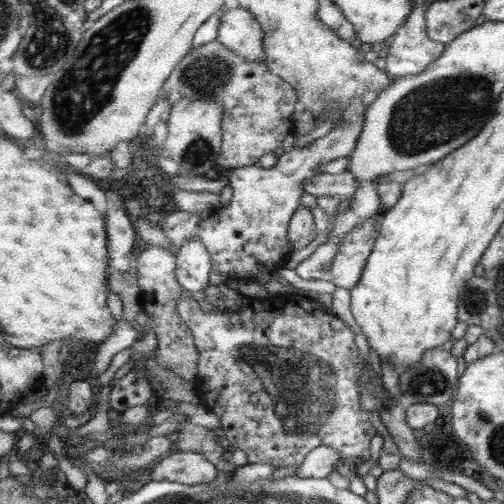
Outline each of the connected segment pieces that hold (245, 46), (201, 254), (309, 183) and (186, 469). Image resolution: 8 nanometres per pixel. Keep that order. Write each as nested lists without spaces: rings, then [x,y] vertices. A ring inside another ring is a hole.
[[[224,7],[218,42],[232,50],[245,61],[266,64],[265,32],[251,12],[243,7]]]
[[[191,237],[176,255],[178,260],[175,275],[179,283],[186,290],[205,292],[209,288],[209,276],[213,272],[213,257],[203,239]]]
[[[349,167],[342,173],[313,176],[305,180],[305,192],[318,196],[331,196],[340,200],[352,200],[355,196],[355,190],[359,188],[359,179]]]
[[[177,450],[160,458],[150,472],[151,480],[169,481],[189,486],[214,482],[217,465],[201,453]]]

